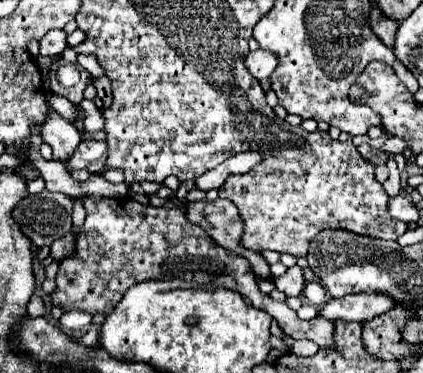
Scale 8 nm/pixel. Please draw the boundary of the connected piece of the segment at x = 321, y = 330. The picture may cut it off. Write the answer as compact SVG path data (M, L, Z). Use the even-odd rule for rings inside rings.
M85 195L79 199L87 211L81 233L77 235L75 255L63 259L57 271L57 291L53 293L53 305L63 305L65 309L81 309L89 315L109 315L117 301L117 291L125 291L135 283L149 279L177 279L183 275L183 281L191 281L197 285L223 287L249 297L255 307L267 311L279 327L293 339L309 339L317 343L321 349L333 349L333 323L325 319L299 321L295 311L287 307L283 301L273 301L269 295L261 295L255 273L249 263L219 245L215 245L209 235L193 225L185 217L187 201L171 199L165 201L163 207L141 205L131 197L99 197ZM179 233L183 233L183 245L179 241Z

